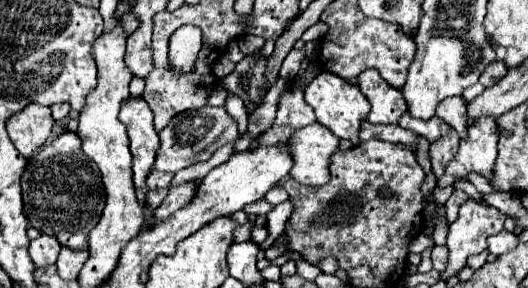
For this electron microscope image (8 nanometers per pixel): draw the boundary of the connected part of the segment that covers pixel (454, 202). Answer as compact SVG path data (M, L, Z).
M454 190L452 192L452 196L448 198L448 202L446 202L446 214L448 214L448 222L454 222L456 220L456 216L458 216L458 208L460 208L460 204L466 200L466 192L462 192L462 190Z

